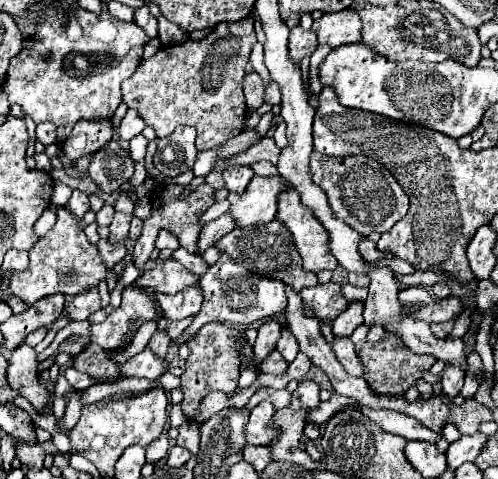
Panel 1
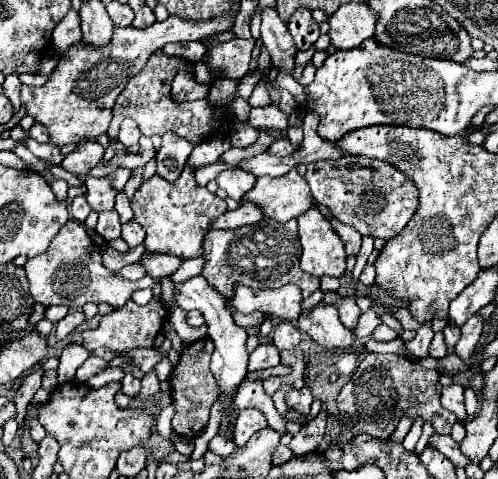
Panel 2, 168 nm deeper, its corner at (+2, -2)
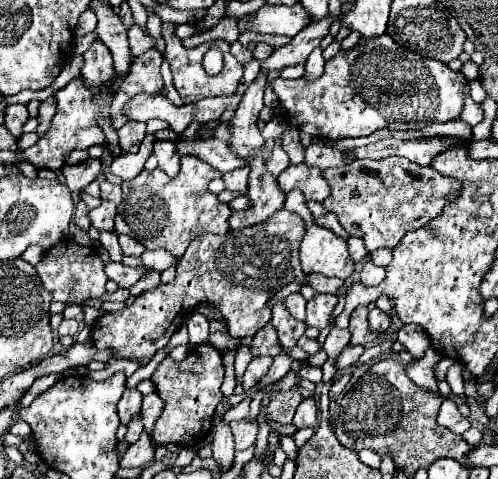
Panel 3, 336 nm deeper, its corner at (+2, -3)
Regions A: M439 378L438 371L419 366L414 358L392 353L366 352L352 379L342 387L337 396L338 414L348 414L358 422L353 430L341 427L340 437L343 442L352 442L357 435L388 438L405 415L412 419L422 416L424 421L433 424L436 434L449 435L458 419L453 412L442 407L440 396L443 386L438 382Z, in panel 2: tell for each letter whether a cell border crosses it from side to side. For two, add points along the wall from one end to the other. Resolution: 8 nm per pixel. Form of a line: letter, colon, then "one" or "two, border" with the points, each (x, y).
A: one

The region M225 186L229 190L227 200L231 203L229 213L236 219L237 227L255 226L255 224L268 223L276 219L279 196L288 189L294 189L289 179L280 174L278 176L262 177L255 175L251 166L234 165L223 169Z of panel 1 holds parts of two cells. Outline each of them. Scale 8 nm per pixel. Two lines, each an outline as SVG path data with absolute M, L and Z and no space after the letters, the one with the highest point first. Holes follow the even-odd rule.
M234 165L223 169L223 179L229 193L243 194L253 176L255 174L251 166Z
M280 174L278 176L253 176L243 194L229 193L227 200L231 203L229 213L236 219L237 227L255 226L255 224L268 223L276 219L279 196L288 189L294 189L289 179Z

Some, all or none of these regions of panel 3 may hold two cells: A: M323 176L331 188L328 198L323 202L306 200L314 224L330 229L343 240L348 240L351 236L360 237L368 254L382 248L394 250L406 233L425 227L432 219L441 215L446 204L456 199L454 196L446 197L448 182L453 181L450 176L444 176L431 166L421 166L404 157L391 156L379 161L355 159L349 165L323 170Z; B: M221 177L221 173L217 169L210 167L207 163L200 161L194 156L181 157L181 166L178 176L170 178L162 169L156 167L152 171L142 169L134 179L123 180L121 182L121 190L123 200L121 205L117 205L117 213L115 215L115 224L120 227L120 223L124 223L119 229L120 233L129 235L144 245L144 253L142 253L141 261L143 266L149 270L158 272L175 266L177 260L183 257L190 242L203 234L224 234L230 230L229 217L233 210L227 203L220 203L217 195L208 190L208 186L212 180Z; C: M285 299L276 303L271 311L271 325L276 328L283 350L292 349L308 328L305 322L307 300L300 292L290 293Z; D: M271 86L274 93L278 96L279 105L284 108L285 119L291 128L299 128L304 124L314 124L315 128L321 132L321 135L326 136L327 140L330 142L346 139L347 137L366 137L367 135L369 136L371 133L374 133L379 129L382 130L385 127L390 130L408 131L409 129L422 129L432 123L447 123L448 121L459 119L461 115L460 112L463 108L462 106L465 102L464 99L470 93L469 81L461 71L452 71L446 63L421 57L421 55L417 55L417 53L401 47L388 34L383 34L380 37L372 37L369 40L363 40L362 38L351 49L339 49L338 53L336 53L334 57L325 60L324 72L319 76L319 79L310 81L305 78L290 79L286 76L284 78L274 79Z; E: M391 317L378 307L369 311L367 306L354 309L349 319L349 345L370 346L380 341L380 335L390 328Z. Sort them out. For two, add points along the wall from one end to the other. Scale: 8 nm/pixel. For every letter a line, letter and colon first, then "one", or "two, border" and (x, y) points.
A: two, border (323, 202), (322, 204), (336, 217), (339, 224), (350, 236)
B: two, border (145, 250), (165, 249), (177, 259)
C: two, border (285, 301), (287, 310), (296, 319), (304, 322)
D: one
E: two, border (369, 311), (367, 315), (368, 325), (373, 330), (382, 332)

